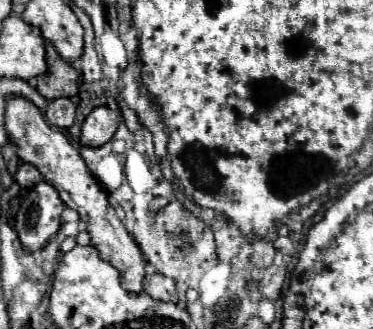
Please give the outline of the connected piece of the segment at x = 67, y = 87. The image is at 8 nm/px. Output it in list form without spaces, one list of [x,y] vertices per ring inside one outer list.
[[[46,43],[48,71],[36,77],[36,89],[48,101],[58,97],[74,97],[78,93],[78,75],[72,65],[62,61],[52,43]]]

